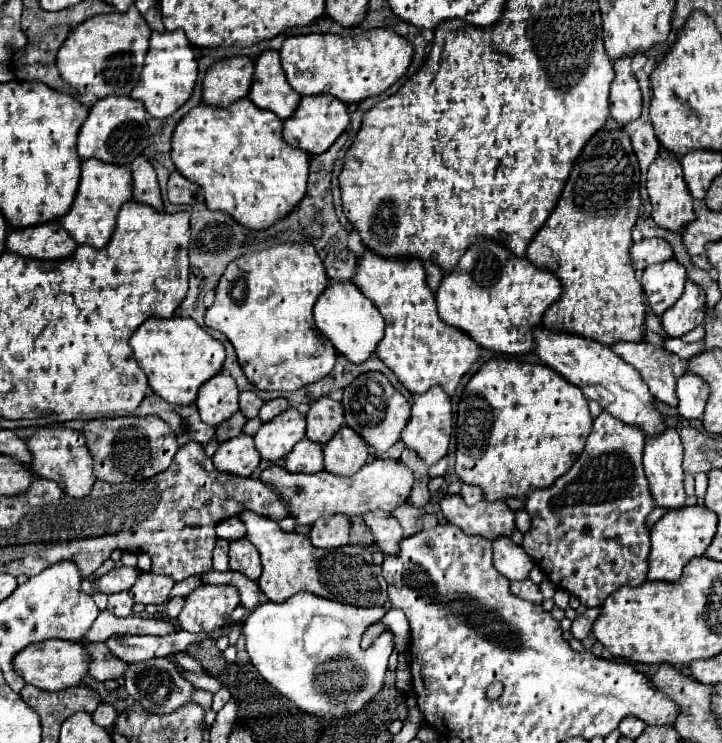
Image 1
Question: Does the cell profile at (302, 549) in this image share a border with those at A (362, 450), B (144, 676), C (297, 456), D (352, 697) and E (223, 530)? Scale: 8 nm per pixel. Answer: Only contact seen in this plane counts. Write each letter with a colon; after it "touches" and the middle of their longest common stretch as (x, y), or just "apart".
A: apart
B: apart
C: apart
D: touches (327, 599)
E: touches (243, 523)

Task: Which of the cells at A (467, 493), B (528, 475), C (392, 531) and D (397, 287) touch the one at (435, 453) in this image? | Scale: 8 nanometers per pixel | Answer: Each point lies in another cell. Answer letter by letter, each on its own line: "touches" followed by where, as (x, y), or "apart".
A: apart
B: touches (453, 428)
C: apart
D: touches (433, 386)

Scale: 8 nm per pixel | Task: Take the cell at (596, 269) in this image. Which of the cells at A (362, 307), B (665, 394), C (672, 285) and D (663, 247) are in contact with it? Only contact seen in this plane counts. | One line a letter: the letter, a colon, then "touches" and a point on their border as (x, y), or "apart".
A: apart
B: touches (626, 340)
C: touches (642, 291)
D: touches (631, 259)

